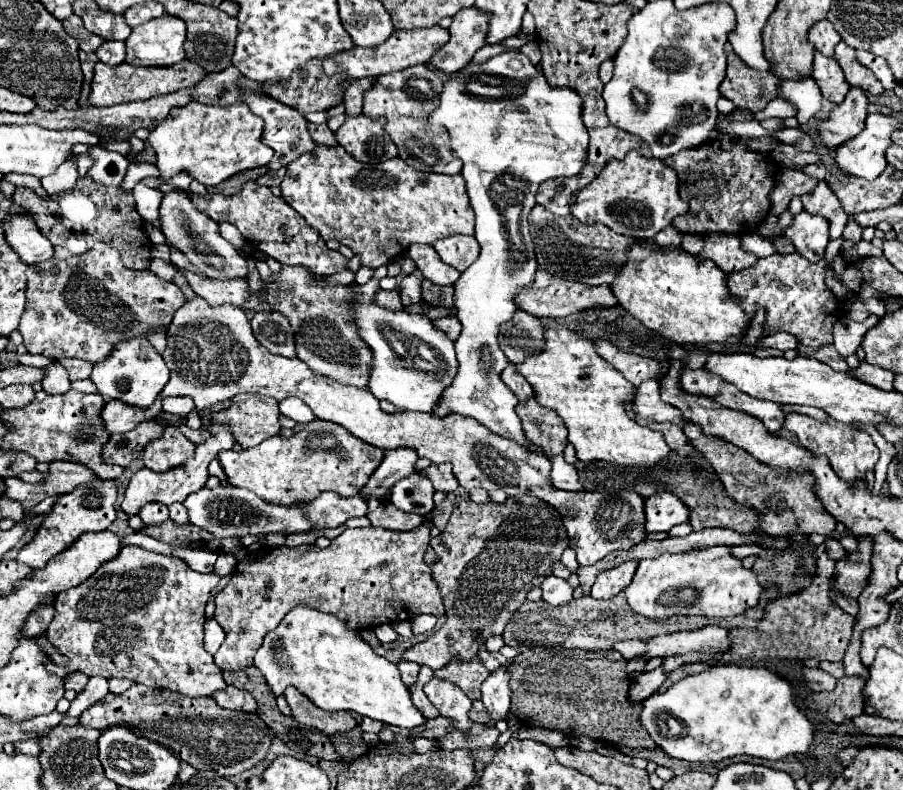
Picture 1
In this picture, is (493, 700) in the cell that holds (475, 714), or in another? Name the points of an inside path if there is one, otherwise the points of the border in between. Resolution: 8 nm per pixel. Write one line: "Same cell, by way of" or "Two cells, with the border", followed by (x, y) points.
Two cells, with the border (481, 699), (481, 701), (484, 703), (485, 711), (489, 714), (489, 722), (483, 724)

